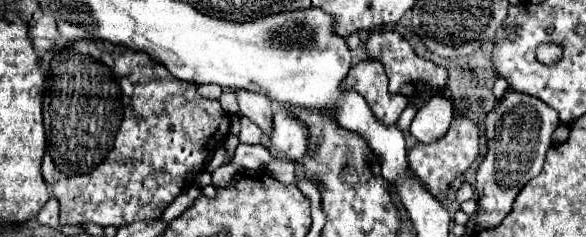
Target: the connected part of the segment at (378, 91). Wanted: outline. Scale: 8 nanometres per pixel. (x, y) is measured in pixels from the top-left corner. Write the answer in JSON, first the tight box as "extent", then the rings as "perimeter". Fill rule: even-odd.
{"extent":[347,60,407,124],"perimeter":[[[363,60],[351,68],[347,82],[357,90],[383,124],[395,124],[407,108],[407,98],[387,90],[387,76],[377,60]]]}

